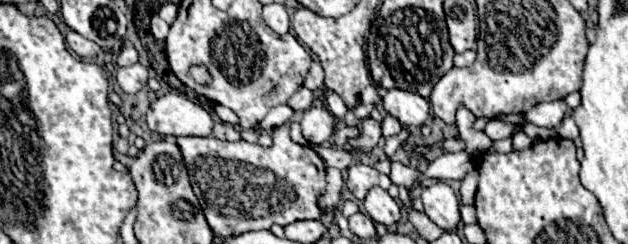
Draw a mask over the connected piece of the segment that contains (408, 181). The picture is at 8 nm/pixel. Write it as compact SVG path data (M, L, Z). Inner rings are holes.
M391 162L391 174L389 174L391 182L397 184L397 186L405 186L407 190L413 190L421 184L421 180L425 180L425 176L415 170L415 168L409 168L401 162Z

